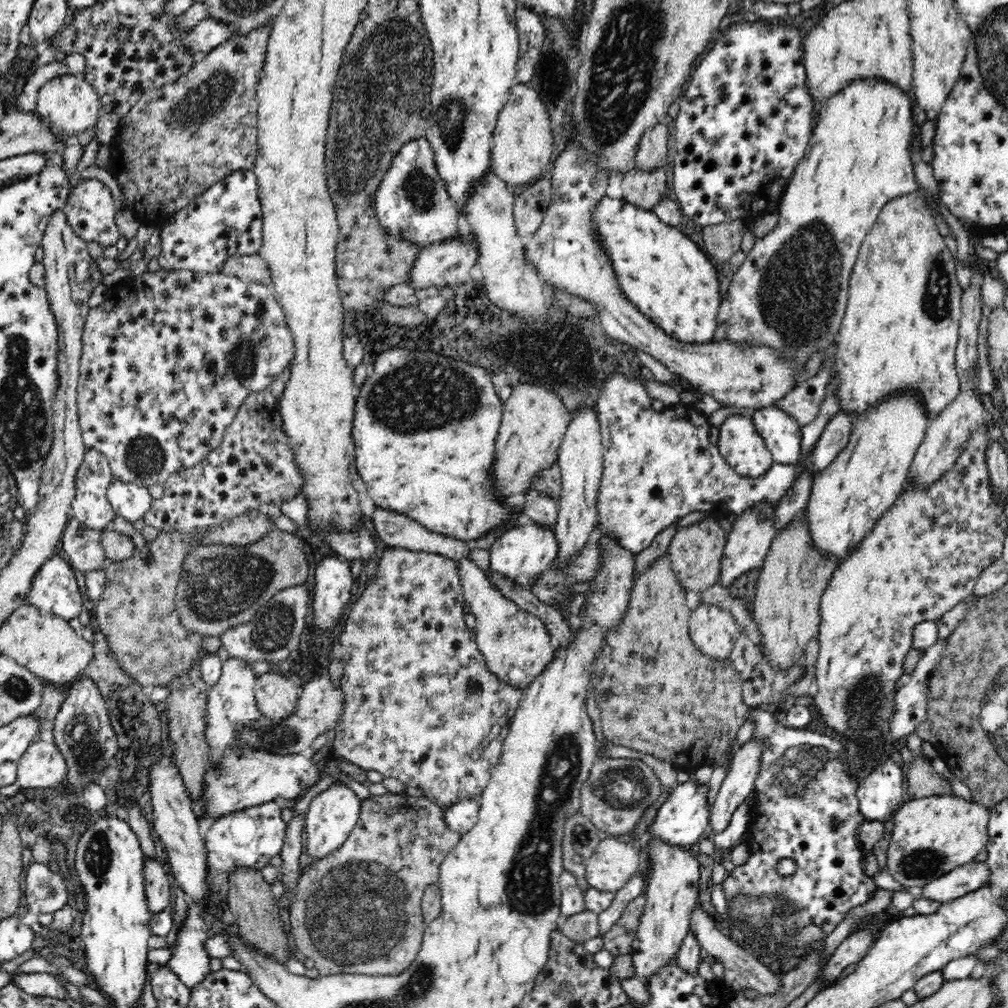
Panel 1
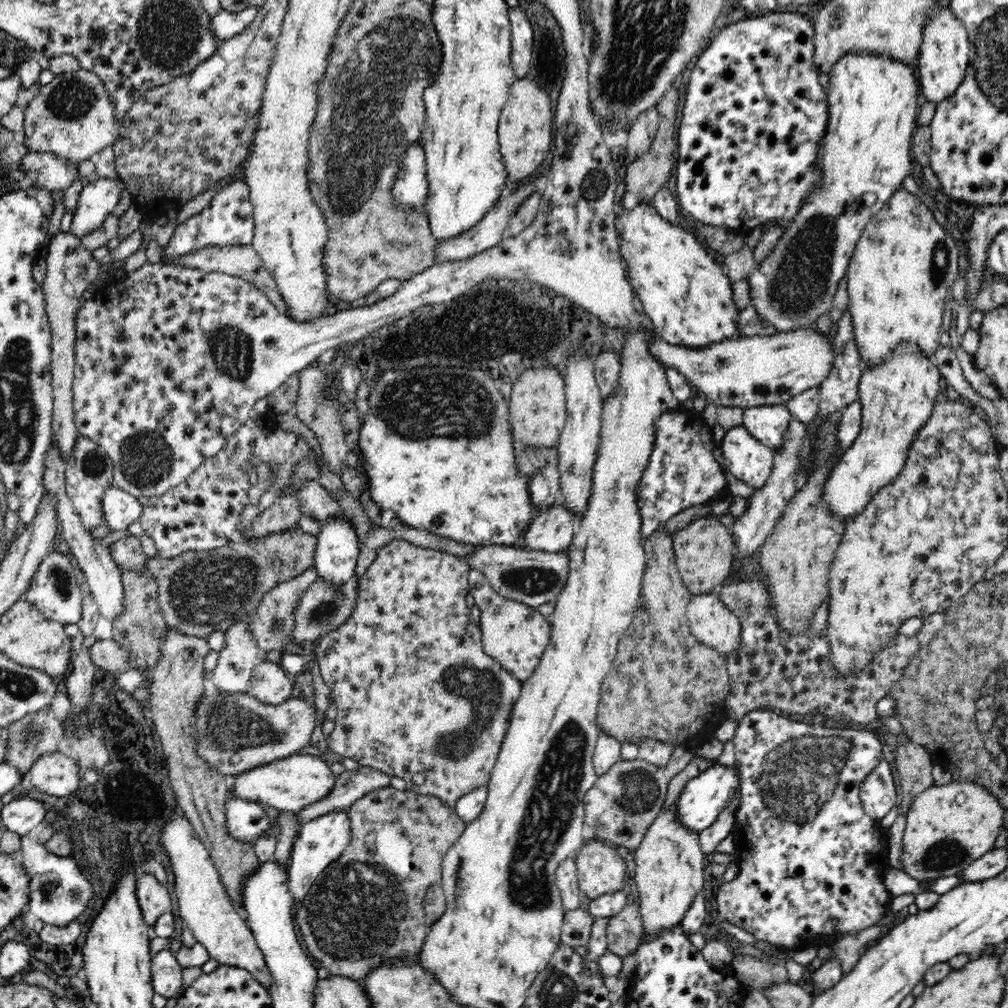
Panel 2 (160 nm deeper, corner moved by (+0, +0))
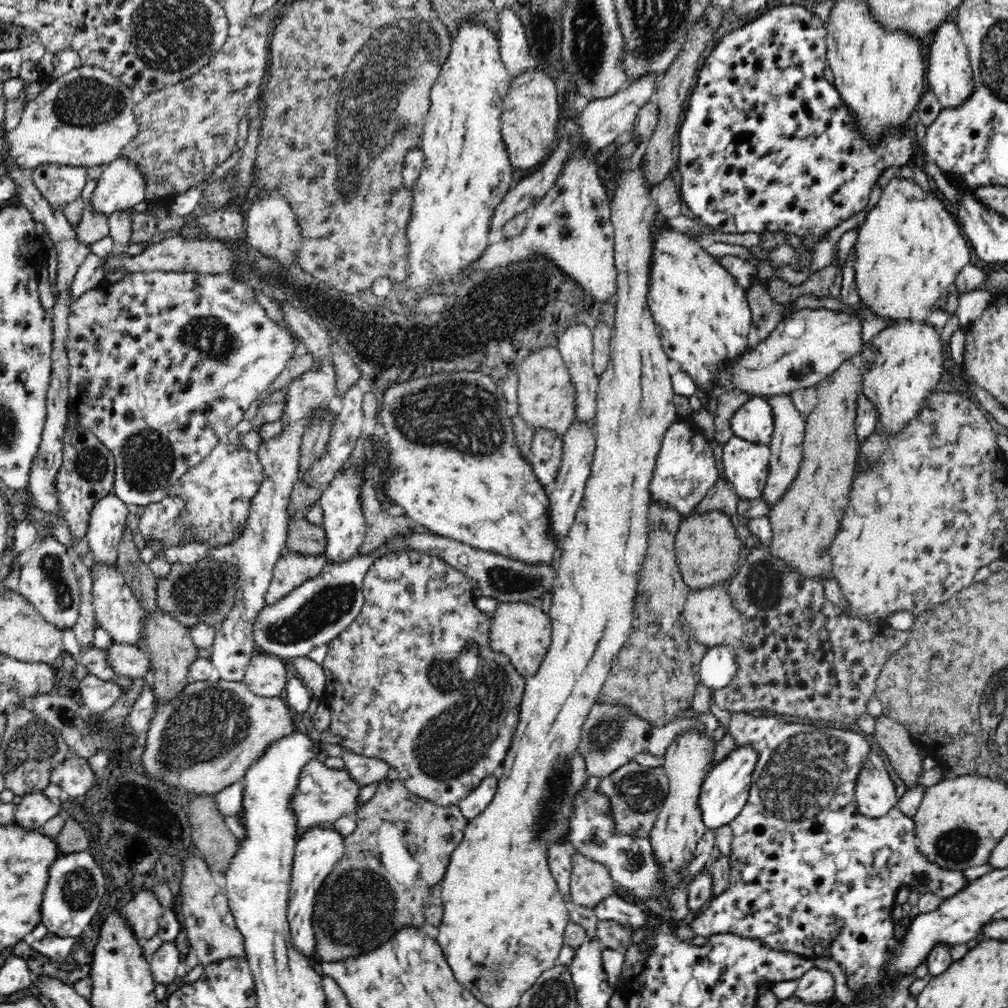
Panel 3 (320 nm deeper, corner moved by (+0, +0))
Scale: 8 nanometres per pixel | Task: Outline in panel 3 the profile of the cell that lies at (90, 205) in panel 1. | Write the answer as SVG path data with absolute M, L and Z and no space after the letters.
M120 156L103 166L89 204L94 211L105 215L128 211L146 200L146 187L147 180L141 168Z

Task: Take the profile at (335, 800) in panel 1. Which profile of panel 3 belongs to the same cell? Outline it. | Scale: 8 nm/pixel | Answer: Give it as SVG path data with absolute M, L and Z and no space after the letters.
M316 827L302 831L296 843L291 876L290 898L288 902L287 921L290 927L290 943L294 949L314 964L317 940L314 932L313 914L317 894L335 864L344 856L344 837L334 829Z

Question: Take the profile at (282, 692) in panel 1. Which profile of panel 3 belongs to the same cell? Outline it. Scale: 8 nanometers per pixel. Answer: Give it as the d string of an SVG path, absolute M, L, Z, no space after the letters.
M259 651L246 666L243 682L258 696L279 697L286 688L288 670L280 657Z

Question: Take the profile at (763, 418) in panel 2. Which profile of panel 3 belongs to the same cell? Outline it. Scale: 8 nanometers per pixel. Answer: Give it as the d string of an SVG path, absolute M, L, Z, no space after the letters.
M752 397L730 418L732 434L751 443L768 444L772 438L774 415L772 407L761 397Z

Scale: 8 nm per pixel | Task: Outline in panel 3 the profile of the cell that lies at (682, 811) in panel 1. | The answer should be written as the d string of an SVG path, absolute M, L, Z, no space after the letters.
M748 744L734 749L720 763L712 767L702 785L699 807L708 830L728 825L731 820L736 818L737 814L740 814L749 797L752 775L758 760L760 760L760 753L757 748Z

